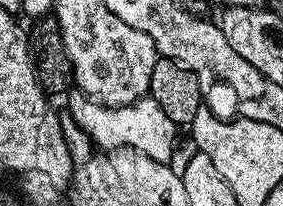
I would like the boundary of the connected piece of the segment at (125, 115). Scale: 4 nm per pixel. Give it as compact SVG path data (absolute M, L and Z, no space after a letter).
M78 89L72 90L66 99L65 109L73 115L74 121L88 135L96 148L132 147L153 157L158 163L171 162L171 155L177 142L175 136L177 124L169 121L169 117L165 117L165 112L161 110L161 105L157 105L155 99L144 97L124 107L107 107L104 103L96 103Z

